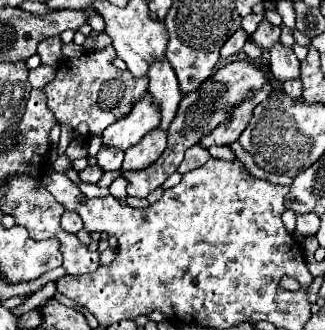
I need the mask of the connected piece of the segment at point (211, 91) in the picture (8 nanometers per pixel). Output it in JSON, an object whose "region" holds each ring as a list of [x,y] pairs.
{"region":[[[234,60],[230,64],[224,64],[222,68],[218,68],[208,80],[204,80],[204,84],[200,84],[200,88],[196,92],[188,92],[186,96],[182,96],[182,102],[178,106],[178,114],[172,120],[170,128],[168,128],[167,146],[160,160],[156,160],[156,164],[140,170],[140,172],[126,172],[126,180],[128,184],[128,196],[134,198],[146,198],[152,190],[156,190],[158,186],[164,184],[164,180],[169,177],[172,172],[176,172],[176,168],[180,166],[184,152],[198,144],[202,140],[202,136],[210,134],[218,124],[222,124],[224,120],[230,118],[234,106],[238,102],[242,102],[244,98],[252,96],[254,92],[262,90],[264,84],[272,86],[270,96],[280,96],[282,90],[282,82],[276,80],[272,76],[272,72],[268,68],[262,68],[256,62],[248,62],[248,60]]]}

